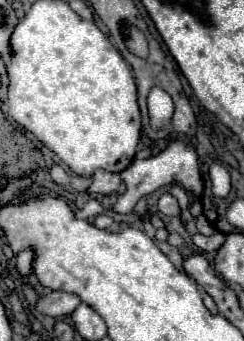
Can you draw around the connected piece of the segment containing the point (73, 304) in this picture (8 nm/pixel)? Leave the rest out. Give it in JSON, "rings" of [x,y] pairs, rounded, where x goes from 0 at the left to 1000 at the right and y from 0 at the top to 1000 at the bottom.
{"rings":[[[205,853],[189,859],[189,871],[156,883],[156,906],[205,930],[254,930],[254,924],[287,924],[328,889],[336,889],[328,871],[303,859]]]}

